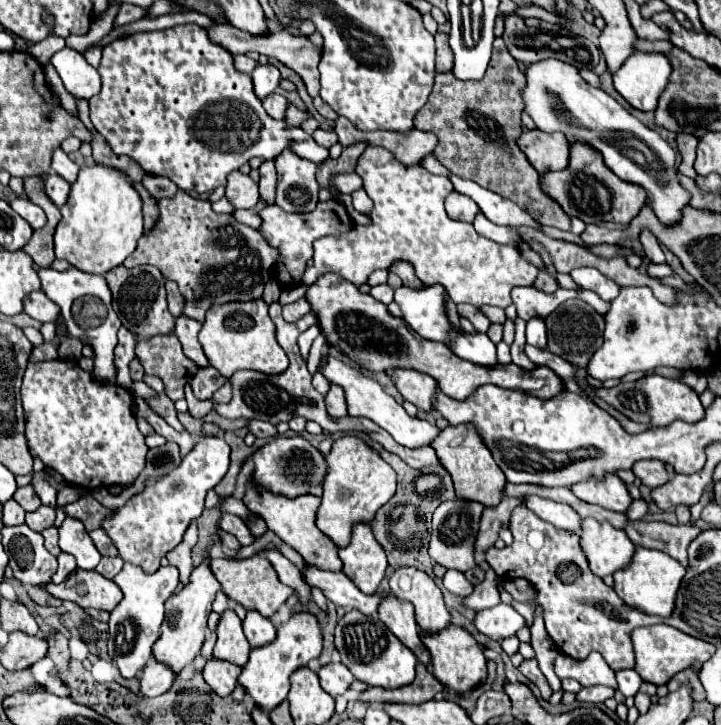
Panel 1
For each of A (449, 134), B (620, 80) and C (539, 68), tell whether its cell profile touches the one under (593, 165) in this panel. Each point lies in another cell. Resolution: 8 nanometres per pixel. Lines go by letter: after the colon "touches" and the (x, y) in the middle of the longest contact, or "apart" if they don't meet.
A: touches (552, 198)
B: apart
C: touches (611, 169)

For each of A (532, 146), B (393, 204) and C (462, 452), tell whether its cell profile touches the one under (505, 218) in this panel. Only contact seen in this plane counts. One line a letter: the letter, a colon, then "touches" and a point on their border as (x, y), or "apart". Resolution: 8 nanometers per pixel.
A: apart
B: touches (450, 183)
C: apart

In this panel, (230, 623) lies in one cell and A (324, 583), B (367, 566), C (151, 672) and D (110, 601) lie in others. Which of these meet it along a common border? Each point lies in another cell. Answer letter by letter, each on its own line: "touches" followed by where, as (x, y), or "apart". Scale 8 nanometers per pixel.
A: apart
B: apart
C: apart
D: apart

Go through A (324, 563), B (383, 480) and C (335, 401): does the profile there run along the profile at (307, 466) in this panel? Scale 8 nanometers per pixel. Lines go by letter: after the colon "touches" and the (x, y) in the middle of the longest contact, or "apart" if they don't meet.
A: touches (275, 491)
B: touches (326, 469)
C: apart

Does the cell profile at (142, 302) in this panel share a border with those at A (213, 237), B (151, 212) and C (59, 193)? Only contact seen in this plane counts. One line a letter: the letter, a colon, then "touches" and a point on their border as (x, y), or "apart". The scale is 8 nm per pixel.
A: touches (147, 264)
B: apart
C: apart

